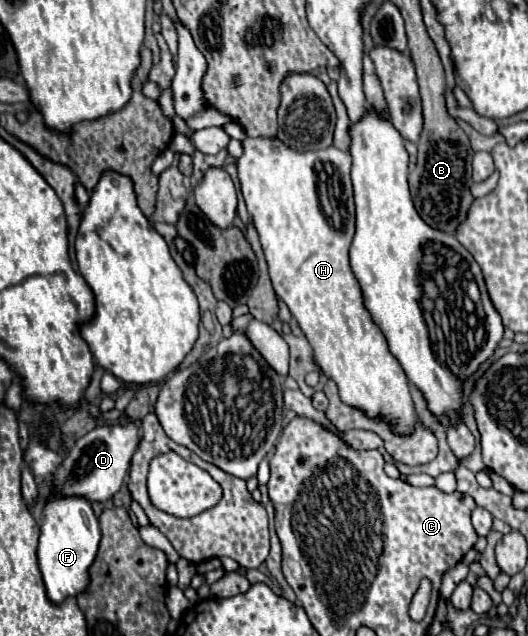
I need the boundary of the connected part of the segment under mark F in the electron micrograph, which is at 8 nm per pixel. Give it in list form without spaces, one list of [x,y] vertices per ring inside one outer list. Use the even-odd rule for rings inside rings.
[[[49,497],[45,501],[41,517],[41,535],[37,545],[39,569],[43,573],[47,595],[53,603],[61,603],[65,597],[75,597],[89,585],[89,565],[95,559],[101,531],[99,521],[85,497]]]

